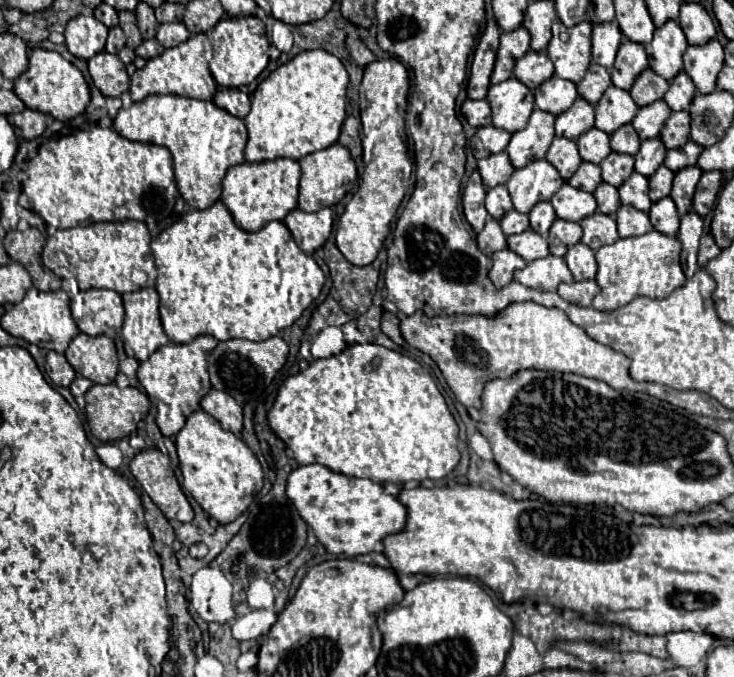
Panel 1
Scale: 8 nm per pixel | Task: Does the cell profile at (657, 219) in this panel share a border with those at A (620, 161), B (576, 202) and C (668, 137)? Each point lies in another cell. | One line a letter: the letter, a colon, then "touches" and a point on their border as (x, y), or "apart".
A: apart
B: apart
C: apart

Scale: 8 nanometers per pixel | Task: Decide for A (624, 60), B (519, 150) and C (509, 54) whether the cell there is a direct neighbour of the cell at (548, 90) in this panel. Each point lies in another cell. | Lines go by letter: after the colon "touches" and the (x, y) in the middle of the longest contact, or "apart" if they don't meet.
A: apart
B: touches (545, 110)
C: apart

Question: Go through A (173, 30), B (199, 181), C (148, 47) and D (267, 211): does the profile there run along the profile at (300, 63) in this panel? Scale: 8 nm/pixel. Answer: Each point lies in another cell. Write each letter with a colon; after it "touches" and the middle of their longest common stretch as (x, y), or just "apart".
A: apart
B: touches (246, 138)
C: apart
D: touches (271, 159)

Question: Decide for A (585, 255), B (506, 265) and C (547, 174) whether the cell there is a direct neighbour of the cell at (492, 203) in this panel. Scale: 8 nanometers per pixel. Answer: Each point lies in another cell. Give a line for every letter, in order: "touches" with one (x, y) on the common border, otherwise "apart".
A: apart
B: apart
C: touches (509, 195)

